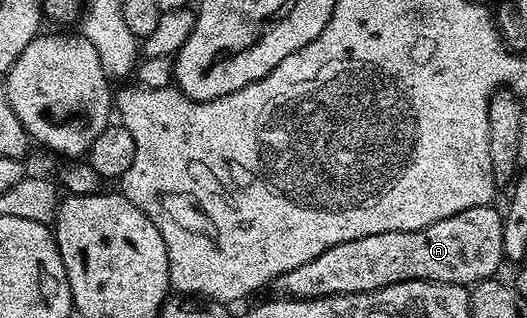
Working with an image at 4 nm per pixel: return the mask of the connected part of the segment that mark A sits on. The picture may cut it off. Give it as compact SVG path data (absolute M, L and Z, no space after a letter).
M481 205L480 207L466 208L462 212L458 212L456 215L450 216L448 219L438 220L434 224L430 224L422 230L412 230L408 232L386 232L370 235L368 237L358 238L352 241L346 241L340 243L330 249L324 251L324 253L318 255L318 257L310 260L308 263L301 264L300 267L294 268L292 271L285 273L282 276L278 276L272 283L273 288L277 288L281 293L281 296L295 299L295 300L310 300L316 297L329 297L336 294L348 294L348 293L367 293L370 290L382 289L385 286L395 285L398 282L406 281L438 281L452 283L453 285L465 285L471 286L479 283L480 281L489 280L493 278L500 265L505 262L503 255L503 221L502 213L499 210L494 209L495 206Z

